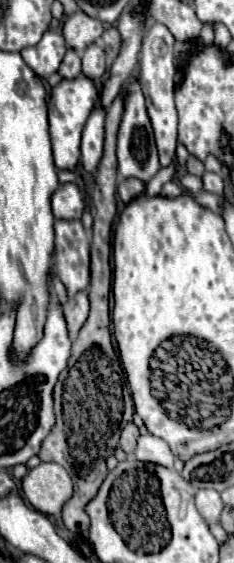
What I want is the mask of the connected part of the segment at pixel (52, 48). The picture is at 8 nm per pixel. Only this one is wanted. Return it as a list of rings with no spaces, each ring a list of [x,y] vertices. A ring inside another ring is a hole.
[[[47,30],[43,38],[29,48],[21,50],[21,56],[25,64],[39,76],[39,78],[49,78],[53,72],[57,72],[63,56],[67,52],[65,40],[59,32]]]

